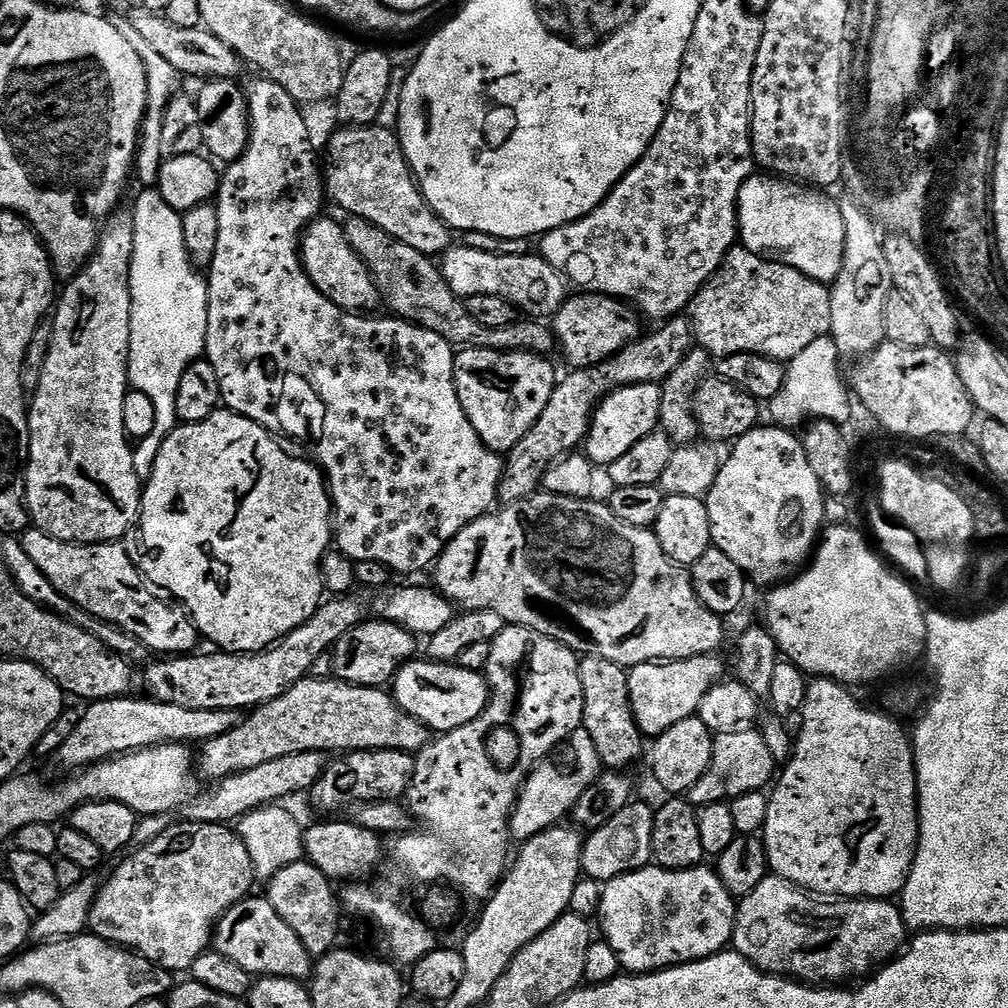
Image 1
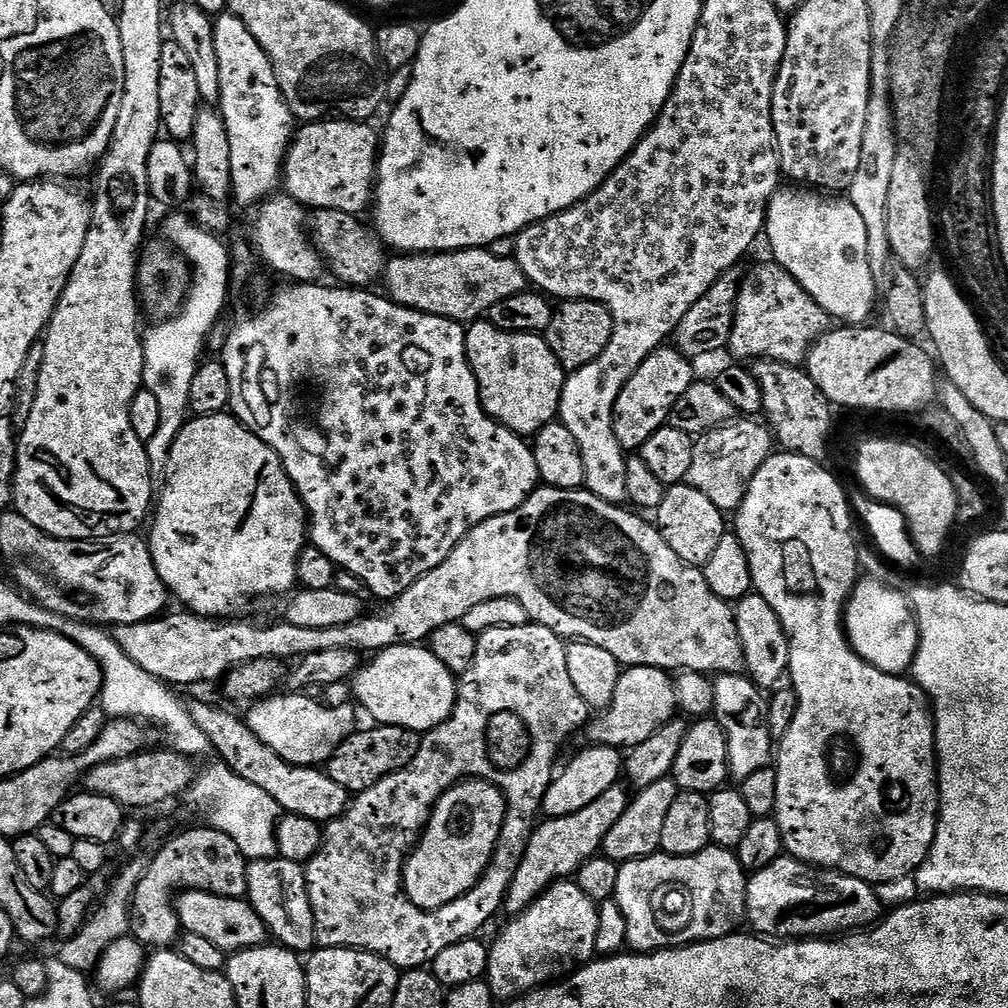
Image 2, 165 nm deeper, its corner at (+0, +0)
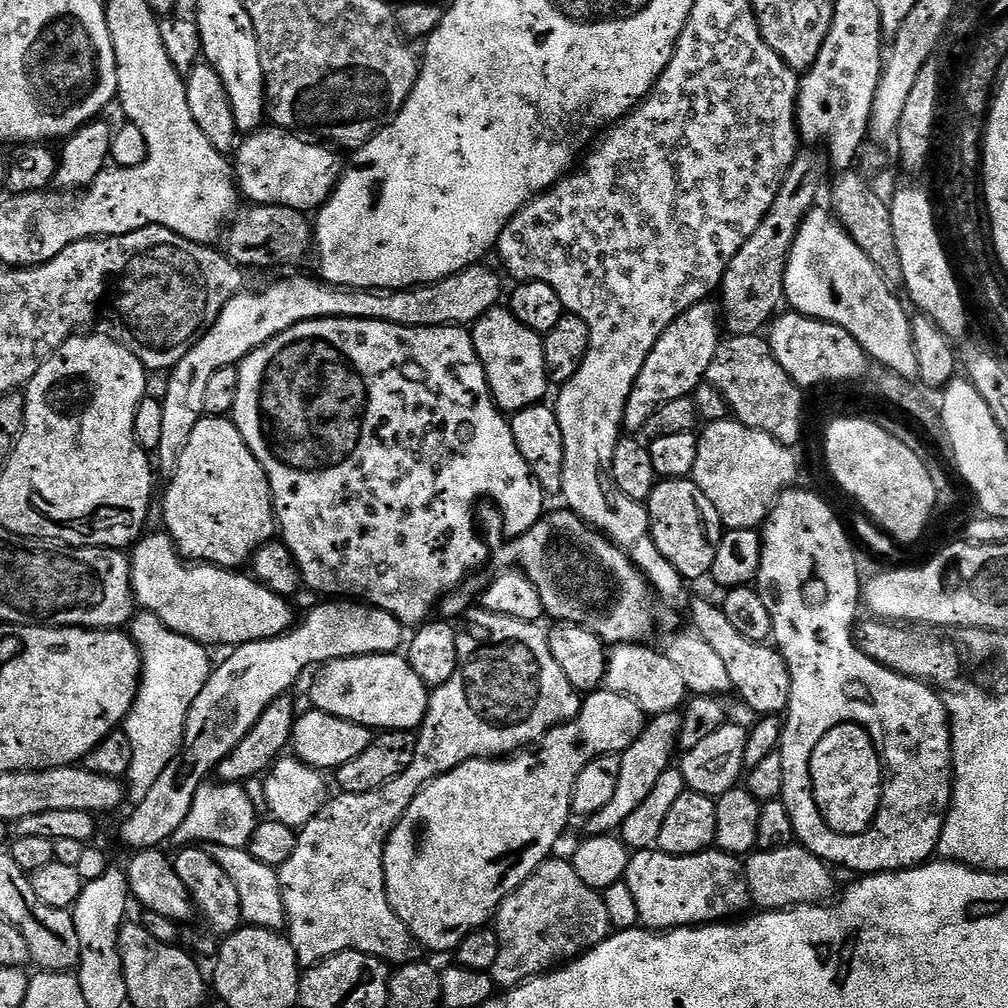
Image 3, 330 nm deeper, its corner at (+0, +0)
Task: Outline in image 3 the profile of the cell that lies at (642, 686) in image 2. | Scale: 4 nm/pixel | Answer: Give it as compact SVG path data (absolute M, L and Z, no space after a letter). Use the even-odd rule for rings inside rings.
M597 690L583 697L580 713L573 720L567 720L565 724L559 724L551 728L547 734L535 745L529 746L507 758L481 758L479 760L467 760L462 766L450 770L445 776L439 776L424 787L410 802L406 814L396 824L395 830L388 836L388 845L384 848L384 873L386 874L386 894L390 898L390 906L398 914L400 921L412 931L412 937L421 945L424 944L432 952L451 953L476 928L483 928L493 919L494 913L500 907L500 903L506 899L522 882L526 882L542 866L544 861L553 855L556 843L564 836L568 828L568 819L573 819L572 795L578 782L578 776L590 762L594 762L600 756L623 754L644 732L646 713L640 708L637 700L631 700L629 696L623 696L617 692Z

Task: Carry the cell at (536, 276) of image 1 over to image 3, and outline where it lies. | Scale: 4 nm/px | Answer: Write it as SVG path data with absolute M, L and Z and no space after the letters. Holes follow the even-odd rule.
M473 266L462 270L458 274L454 274L450 278L445 280L439 280L433 284L421 284L415 288L405 288L403 292L386 292L383 290L377 290L375 288L344 288L337 284L328 284L325 280L317 278L315 275L312 276L288 276L285 280L276 280L269 288L264 288L261 292L248 292L249 290L241 290L236 293L235 296L231 296L226 302L226 306L222 310L222 314L218 314L218 318L208 327L207 332L200 337L200 341L194 347L188 351L186 358L182 358L182 362L178 362L173 368L167 373L168 376L168 389L165 390L164 396L162 395L162 403L164 406L162 416L162 442L158 449L158 455L160 455L160 464L158 460L158 468L165 472L165 474L171 474L176 470L176 463L180 460L182 450L186 446L186 442L190 438L190 434L194 434L194 426L198 426L198 422L206 415L204 407L206 406L206 386L210 383L210 377L217 371L223 368L231 368L239 365L240 361L245 360L249 354L256 348L262 347L266 342L270 342L278 334L282 334L286 330L290 330L294 326L298 326L302 322L310 322L311 320L321 320L322 318L354 318L355 320L381 320L382 322L390 322L391 324L397 324L398 326L406 326L407 328L438 328L441 326L472 326L475 325L476 321L482 318L482 314L486 314L492 308L497 307L501 303L500 300L500 280L496 277L497 273L493 269L487 266Z

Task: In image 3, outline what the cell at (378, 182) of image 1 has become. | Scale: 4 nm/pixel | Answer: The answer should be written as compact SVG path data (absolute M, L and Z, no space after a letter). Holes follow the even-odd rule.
M264 126L239 141L234 153L234 171L240 190L247 199L249 196L252 204L277 204L308 214L319 210L332 197L342 175L342 160L340 164L339 154L341 155L335 147L324 142L313 142L287 128Z

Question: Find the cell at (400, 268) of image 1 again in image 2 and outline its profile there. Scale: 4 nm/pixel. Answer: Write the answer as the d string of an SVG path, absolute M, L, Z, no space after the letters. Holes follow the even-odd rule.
M318 208L307 217L306 227L323 267L332 271L332 276L336 279L333 281L349 288L368 290L373 287L375 280L377 283L383 277L386 248L369 225L367 228L362 221L363 219L350 214L342 214L342 210Z

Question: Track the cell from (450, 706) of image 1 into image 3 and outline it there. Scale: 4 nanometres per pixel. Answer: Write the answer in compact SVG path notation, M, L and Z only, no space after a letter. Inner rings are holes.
M373 654L371 656L347 656L345 660L330 660L327 664L319 669L320 672L316 676L316 681L312 684L310 695L312 698L313 709L317 712L325 712L326 714L334 714L338 718L346 718L355 724L361 724L373 730L416 730L424 723L424 718L428 714L428 702L430 699L430 689L428 685L422 682L422 678L408 664L407 659L400 654Z

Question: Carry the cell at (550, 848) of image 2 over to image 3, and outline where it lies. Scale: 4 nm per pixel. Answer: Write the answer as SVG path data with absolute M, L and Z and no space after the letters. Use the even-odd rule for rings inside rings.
M679 711L653 715L645 723L644 732L622 754L624 773L620 776L620 785L614 798L610 798L610 802L606 802L602 810L587 817L588 836L606 836L623 829L626 818L630 818L630 814L634 814L634 810L638 810L638 806L646 802L650 790L658 786L658 778L662 778L662 774L673 763L672 755L678 752L681 723L682 716Z

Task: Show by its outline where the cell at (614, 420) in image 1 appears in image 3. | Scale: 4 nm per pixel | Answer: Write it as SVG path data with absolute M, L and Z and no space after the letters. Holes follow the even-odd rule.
M701 302L690 306L654 342L654 350L646 358L638 378L634 382L634 390L626 402L623 431L628 434L640 434L647 429L650 418L658 414L666 402L674 402L674 398L692 396L696 388L705 383L710 362L714 362L714 354L722 339L722 312L712 302Z

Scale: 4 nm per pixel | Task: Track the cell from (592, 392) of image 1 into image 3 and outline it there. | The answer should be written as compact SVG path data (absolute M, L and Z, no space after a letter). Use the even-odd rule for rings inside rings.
M812 148L804 151L797 155L790 166L782 182L782 190L778 190L778 198L774 198L774 206L766 210L766 218L762 218L758 230L750 234L746 246L742 246L738 254L734 254L720 282L718 296L724 299L722 324L733 336L755 336L763 333L785 303L784 279L790 250L802 222L817 207L816 195L819 194L828 172L830 173L827 157L821 151Z

